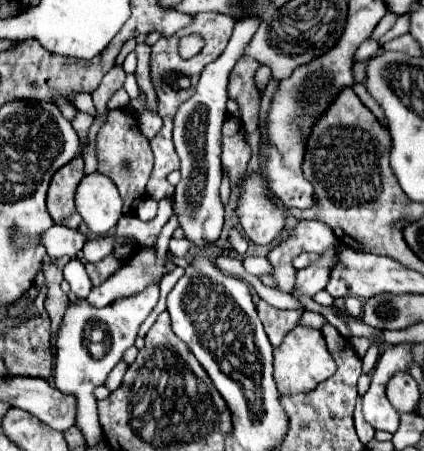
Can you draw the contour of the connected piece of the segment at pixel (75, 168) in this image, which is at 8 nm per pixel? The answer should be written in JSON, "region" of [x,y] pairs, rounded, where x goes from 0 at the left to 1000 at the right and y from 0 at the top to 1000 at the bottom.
{"region":[[[182,346],[149,373],[139,373],[116,408],[111,426],[111,466],[130,497],[158,501],[158,506],[186,506],[191,479],[182,475],[172,430],[182,421],[182,408],[196,395],[196,350]]]}

